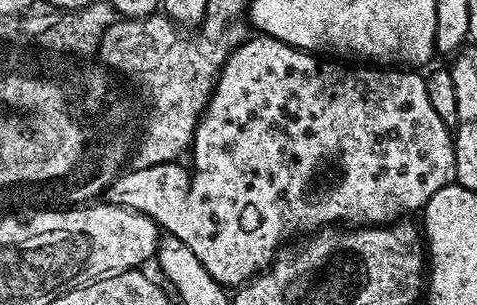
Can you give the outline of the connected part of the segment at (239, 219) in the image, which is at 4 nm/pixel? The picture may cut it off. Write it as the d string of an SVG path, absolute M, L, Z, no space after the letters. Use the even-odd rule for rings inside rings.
M257 34L249 37L235 47L228 55L228 60L220 68L220 76L204 114L196 125L192 138L190 156L192 155L192 176L179 162L163 163L162 165L136 167L123 172L104 192L105 202L119 207L130 208L141 215L151 217L157 228L167 234L178 237L182 245L187 245L206 265L206 273L214 277L225 289L236 289L248 280L272 266L283 239L291 235L312 233L321 227L329 225L387 225L401 217L408 217L411 211L419 212L430 201L438 190L451 184L456 178L456 144L453 132L444 124L442 116L436 112L432 99L428 96L428 87L424 84L423 74L412 69L393 69L388 65L352 65L344 61L333 61L319 54L302 51L288 43L278 41L269 35ZM232 123L240 123L240 151L232 151Z

